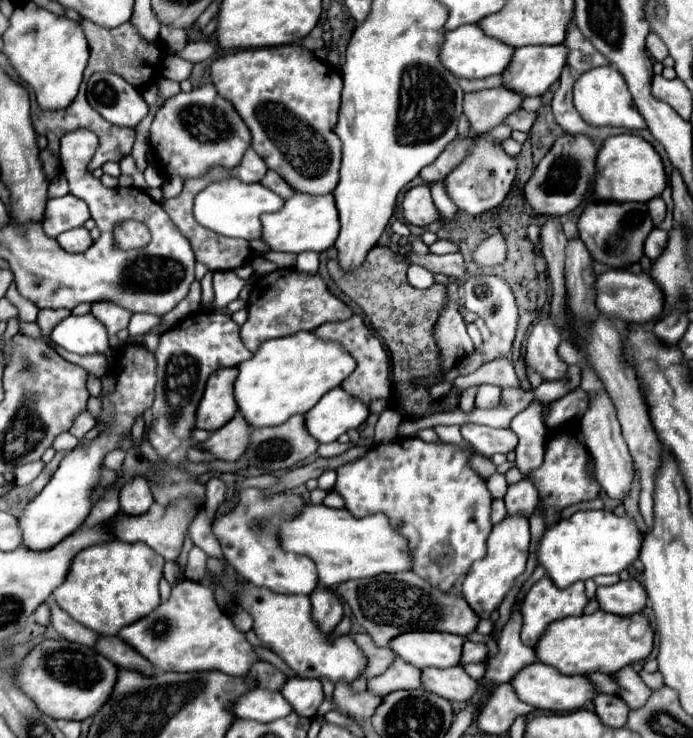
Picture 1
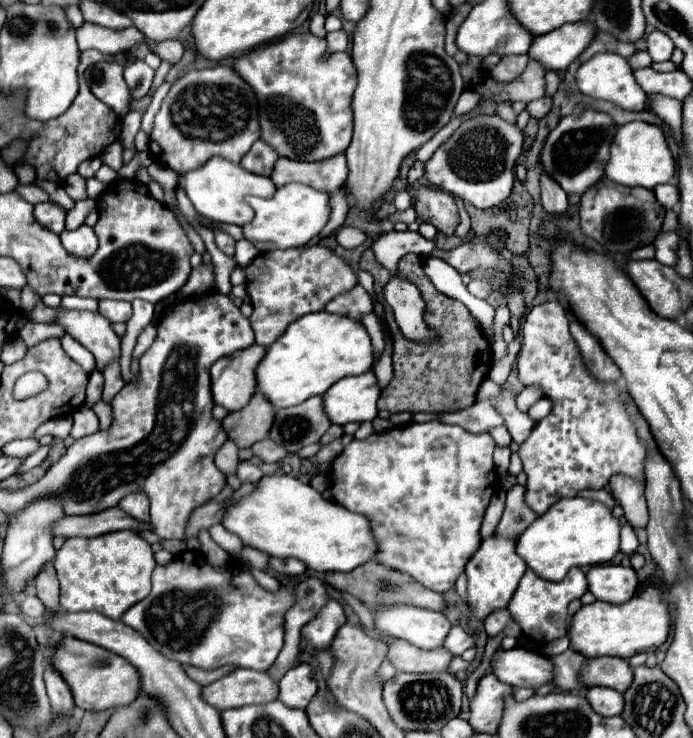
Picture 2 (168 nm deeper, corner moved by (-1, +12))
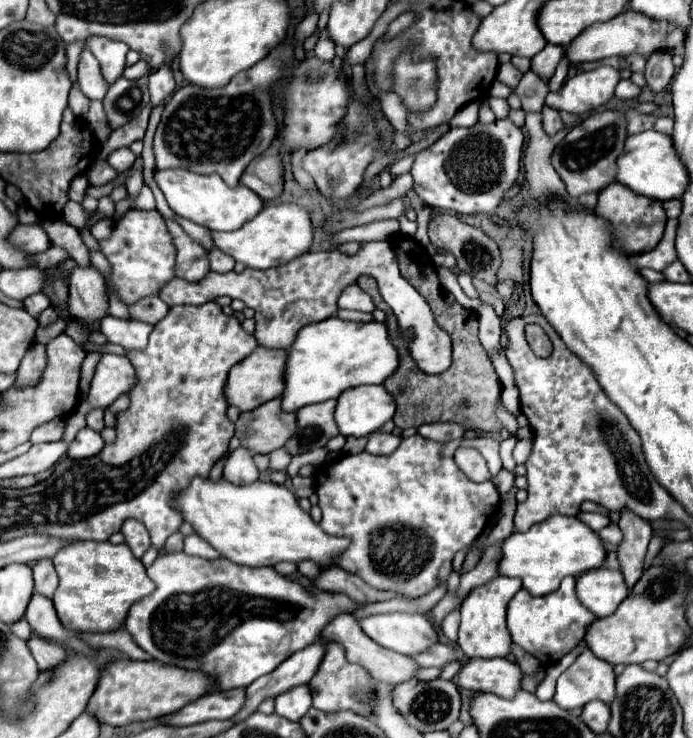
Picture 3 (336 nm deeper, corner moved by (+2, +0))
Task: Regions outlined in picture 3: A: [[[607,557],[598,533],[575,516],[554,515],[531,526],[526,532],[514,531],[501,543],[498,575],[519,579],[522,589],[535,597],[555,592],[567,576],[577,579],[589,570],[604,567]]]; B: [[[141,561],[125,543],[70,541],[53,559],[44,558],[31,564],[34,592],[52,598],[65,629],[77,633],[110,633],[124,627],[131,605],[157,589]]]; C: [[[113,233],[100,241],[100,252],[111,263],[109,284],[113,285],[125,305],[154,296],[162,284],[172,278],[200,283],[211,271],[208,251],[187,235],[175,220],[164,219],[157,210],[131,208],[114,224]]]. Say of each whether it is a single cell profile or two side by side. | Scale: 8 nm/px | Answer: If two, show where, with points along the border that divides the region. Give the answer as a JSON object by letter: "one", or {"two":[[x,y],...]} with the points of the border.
{"A":"one","B":{"two":[[52,559],[57,576],[57,585],[52,597]]},"C":{"two":[[165,219],[165,225],[176,251],[173,261],[173,274],[175,276]]}}

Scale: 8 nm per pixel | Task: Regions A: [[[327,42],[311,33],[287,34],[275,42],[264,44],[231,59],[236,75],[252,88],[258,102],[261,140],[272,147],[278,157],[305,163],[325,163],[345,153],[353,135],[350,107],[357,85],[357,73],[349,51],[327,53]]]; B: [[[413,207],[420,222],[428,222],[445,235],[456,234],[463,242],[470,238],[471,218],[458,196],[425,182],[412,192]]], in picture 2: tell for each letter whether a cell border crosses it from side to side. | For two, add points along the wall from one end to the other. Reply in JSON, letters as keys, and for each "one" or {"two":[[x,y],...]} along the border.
{"A":"one","B":{"two":[[453,195],[458,215],[458,223],[454,228],[455,233]]}}

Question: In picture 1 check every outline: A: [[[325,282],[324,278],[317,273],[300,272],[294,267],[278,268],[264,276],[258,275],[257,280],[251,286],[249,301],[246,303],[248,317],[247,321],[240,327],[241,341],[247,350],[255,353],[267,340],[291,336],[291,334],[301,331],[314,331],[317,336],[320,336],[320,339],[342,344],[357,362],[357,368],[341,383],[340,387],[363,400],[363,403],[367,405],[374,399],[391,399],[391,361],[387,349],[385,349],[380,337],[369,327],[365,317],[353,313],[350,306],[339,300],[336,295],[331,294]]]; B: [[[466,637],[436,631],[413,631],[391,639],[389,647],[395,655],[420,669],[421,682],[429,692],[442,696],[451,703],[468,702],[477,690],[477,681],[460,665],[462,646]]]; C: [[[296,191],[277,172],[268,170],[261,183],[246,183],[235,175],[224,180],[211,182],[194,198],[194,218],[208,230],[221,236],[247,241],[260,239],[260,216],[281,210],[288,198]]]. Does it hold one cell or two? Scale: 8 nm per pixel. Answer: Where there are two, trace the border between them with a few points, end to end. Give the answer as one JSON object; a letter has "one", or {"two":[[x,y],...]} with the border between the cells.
{"A":{"two":[[354,313],[346,319],[325,321],[314,331]]},"B":{"two":[[459,665],[441,668],[428,666],[420,669]]},"C":{"two":[[259,183],[274,191],[284,201]]}}

